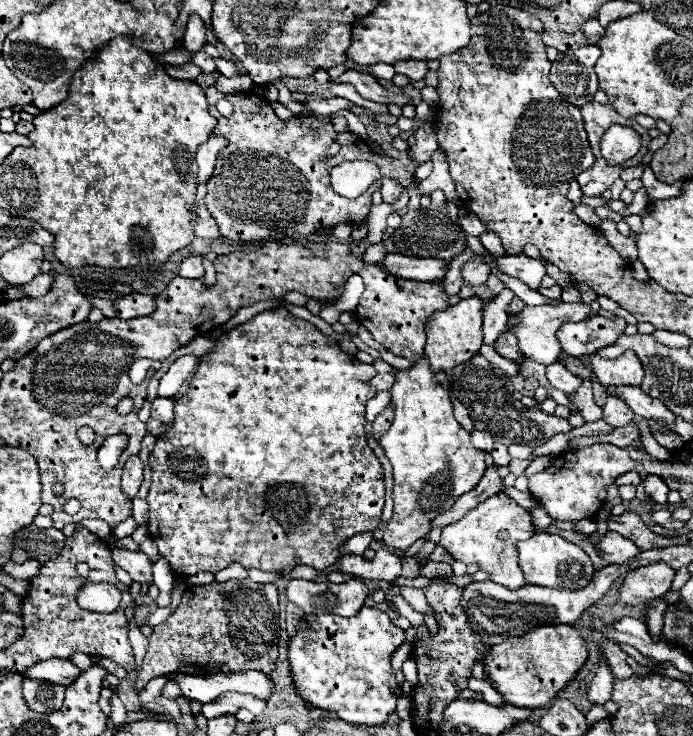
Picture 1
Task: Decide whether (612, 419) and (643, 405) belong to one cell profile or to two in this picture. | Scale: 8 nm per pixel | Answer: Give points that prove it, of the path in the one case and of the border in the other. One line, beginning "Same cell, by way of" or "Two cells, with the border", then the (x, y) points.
Two cells, with the border (608, 396), (614, 396), (620, 398), (621, 400), (624, 400), (624, 403), (629, 408), (631, 408), (631, 410), (634, 412), (634, 415)

